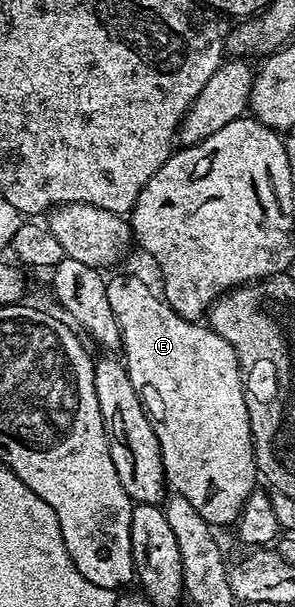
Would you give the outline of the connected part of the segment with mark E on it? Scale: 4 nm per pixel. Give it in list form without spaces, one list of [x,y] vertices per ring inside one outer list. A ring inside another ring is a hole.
[[[134,274],[111,277],[106,283],[106,291],[108,304],[112,304],[112,312],[116,312],[120,324],[120,350],[126,353],[124,365],[132,380],[132,388],[136,388],[154,425],[169,489],[184,496],[211,527],[236,523],[245,502],[256,489],[254,481],[259,481],[260,475],[254,459],[254,437],[248,420],[244,375],[238,367],[234,345],[215,334],[209,325],[182,318],[157,293],[154,295],[150,291],[144,279]]]

